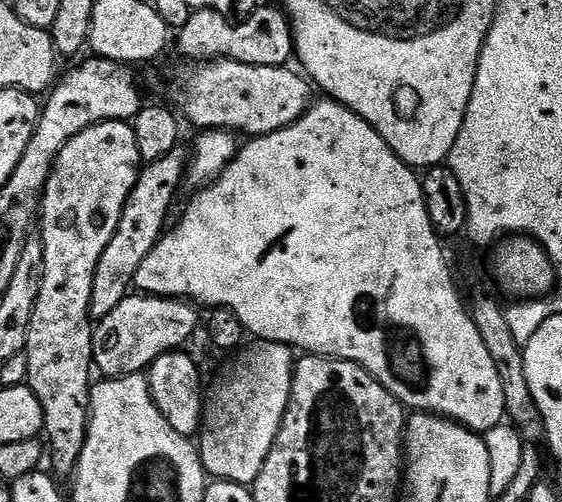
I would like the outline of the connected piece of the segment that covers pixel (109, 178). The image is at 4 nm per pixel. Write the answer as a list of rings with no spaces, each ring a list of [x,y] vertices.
[[[104,120],[101,124],[82,130],[56,155],[56,163],[48,175],[42,197],[42,224],[44,220],[44,263],[38,290],[38,302],[30,318],[28,331],[28,379],[27,387],[38,398],[44,415],[43,439],[47,451],[52,456],[51,471],[57,477],[71,477],[78,466],[82,446],[88,433],[88,413],[90,411],[90,385],[94,377],[94,357],[92,355],[93,321],[88,315],[90,294],[94,290],[94,274],[98,270],[98,258],[102,250],[114,238],[126,198],[134,190],[140,176],[142,161],[138,154],[138,142],[134,138],[131,123],[123,120]]]

